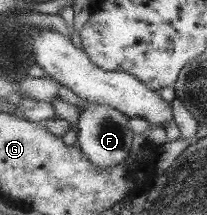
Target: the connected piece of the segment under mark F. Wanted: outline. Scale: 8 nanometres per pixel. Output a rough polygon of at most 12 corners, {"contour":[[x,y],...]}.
{"contour":[[79,107],[76,144],[101,169],[129,157],[127,115]]}

